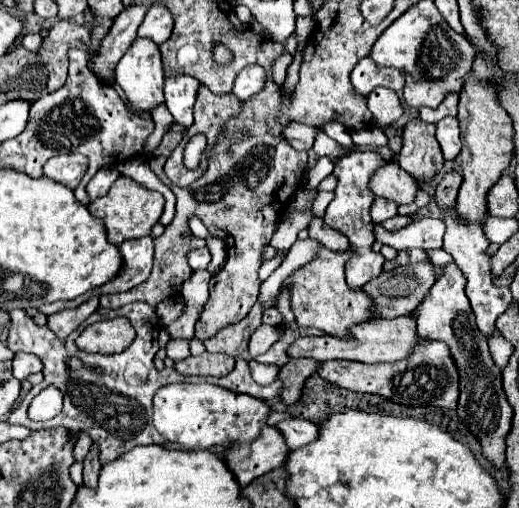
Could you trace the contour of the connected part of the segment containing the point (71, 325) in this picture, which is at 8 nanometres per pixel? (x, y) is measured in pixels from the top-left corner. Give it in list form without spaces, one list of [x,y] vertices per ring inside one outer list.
[[[89,298],[87,302],[83,302],[77,308],[67,308],[61,312],[55,312],[47,318],[47,326],[53,328],[53,332],[59,336],[61,340],[65,340],[79,324],[83,324],[99,306],[99,298]]]

